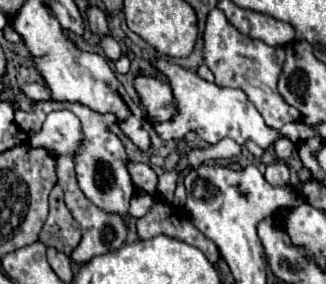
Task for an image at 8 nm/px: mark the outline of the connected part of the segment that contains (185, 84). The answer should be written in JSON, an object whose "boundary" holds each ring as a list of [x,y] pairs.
{"boundary":[[[155,60],[155,68],[169,78],[177,106],[177,116],[173,120],[165,124],[155,124],[155,130],[163,140],[177,140],[183,138],[187,132],[199,132],[199,136],[209,144],[215,144],[221,138],[233,138],[237,144],[245,144],[245,140],[251,138],[255,144],[267,150],[279,138],[283,138],[279,130],[269,128],[265,124],[263,116],[257,112],[253,102],[249,102],[245,92],[241,92],[239,88],[221,88],[213,82],[199,78],[195,72],[185,70],[177,64],[169,64],[165,60]]]}

